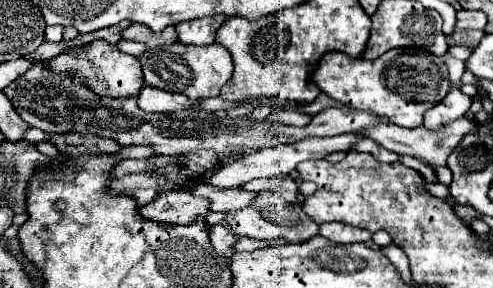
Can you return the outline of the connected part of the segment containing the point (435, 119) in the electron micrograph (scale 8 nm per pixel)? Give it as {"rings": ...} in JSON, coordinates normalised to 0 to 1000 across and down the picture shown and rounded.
{"rings":[[[933,309],[913,316],[892,365],[880,365],[860,392],[860,441],[864,448],[892,448],[892,434],[909,434],[909,420],[925,420],[941,406],[941,392],[953,378],[953,337],[941,330]]]}

